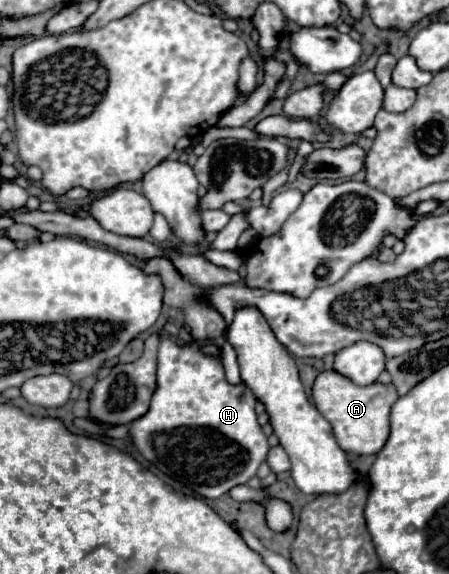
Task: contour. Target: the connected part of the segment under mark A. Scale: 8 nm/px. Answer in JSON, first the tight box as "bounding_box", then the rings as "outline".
{"bounding_box":[312,371,398,455],"outline":[[[322,371],[314,381],[312,399],[324,419],[332,423],[334,437],[344,451],[356,455],[376,455],[388,441],[390,407],[398,399],[396,387],[392,387],[392,383],[372,383],[368,387],[360,387],[336,371]]]}

